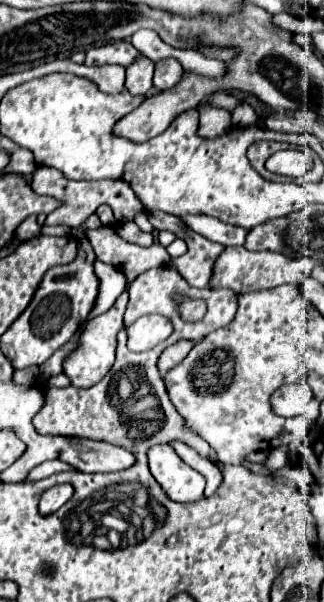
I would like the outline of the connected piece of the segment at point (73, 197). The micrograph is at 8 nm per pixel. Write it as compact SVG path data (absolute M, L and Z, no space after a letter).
M38 167L36 173L32 175L32 189L40 195L48 195L60 201L60 207L54 209L54 213L48 213L46 225L65 225L69 228L79 228L86 221L88 215L92 215L102 203L108 203L116 215L118 221L132 221L138 211L144 207L140 201L136 201L136 193L132 193L130 185L126 181L112 181L112 179L102 179L102 181L70 181L66 179L58 169L52 167Z

